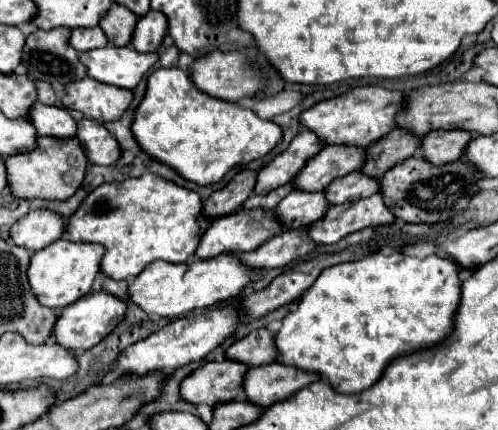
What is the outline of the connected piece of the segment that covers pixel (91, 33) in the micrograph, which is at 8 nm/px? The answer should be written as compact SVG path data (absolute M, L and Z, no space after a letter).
M96 26L96 28L76 28L76 30L72 30L70 44L78 52L88 52L88 50L94 50L94 46L98 46L98 48L108 46L108 38L106 38L106 34L102 32L100 26Z

